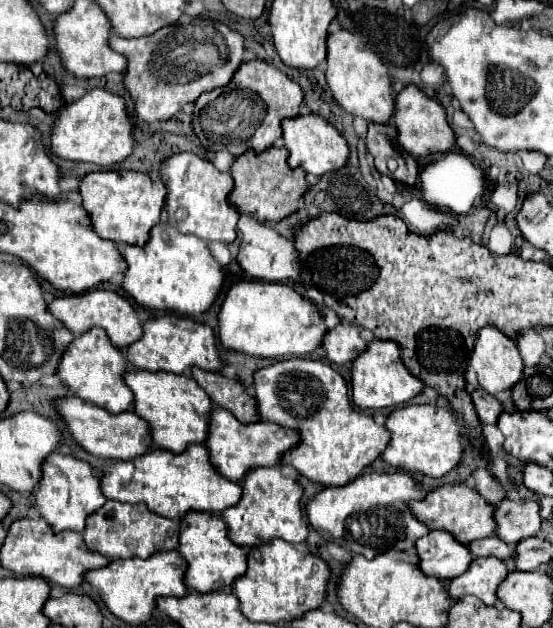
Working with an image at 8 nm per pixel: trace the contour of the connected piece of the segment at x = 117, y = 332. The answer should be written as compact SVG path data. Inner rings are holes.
M89 290L89 292L81 292L81 294L59 296L51 304L47 304L47 310L73 334L83 334L85 330L89 330L93 326L103 328L115 348L127 348L143 334L141 322L137 320L137 314L135 314L133 306L129 304L129 300L119 296L113 290Z

